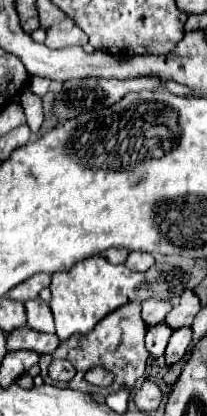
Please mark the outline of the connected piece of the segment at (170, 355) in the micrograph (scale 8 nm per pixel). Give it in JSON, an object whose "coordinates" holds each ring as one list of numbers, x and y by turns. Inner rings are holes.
{"coordinates":[[183,327,183,329,175,329,171,339,169,339,169,345,165,349,165,361,167,365,173,365,175,361,179,361,187,347,191,345,191,327]]}

